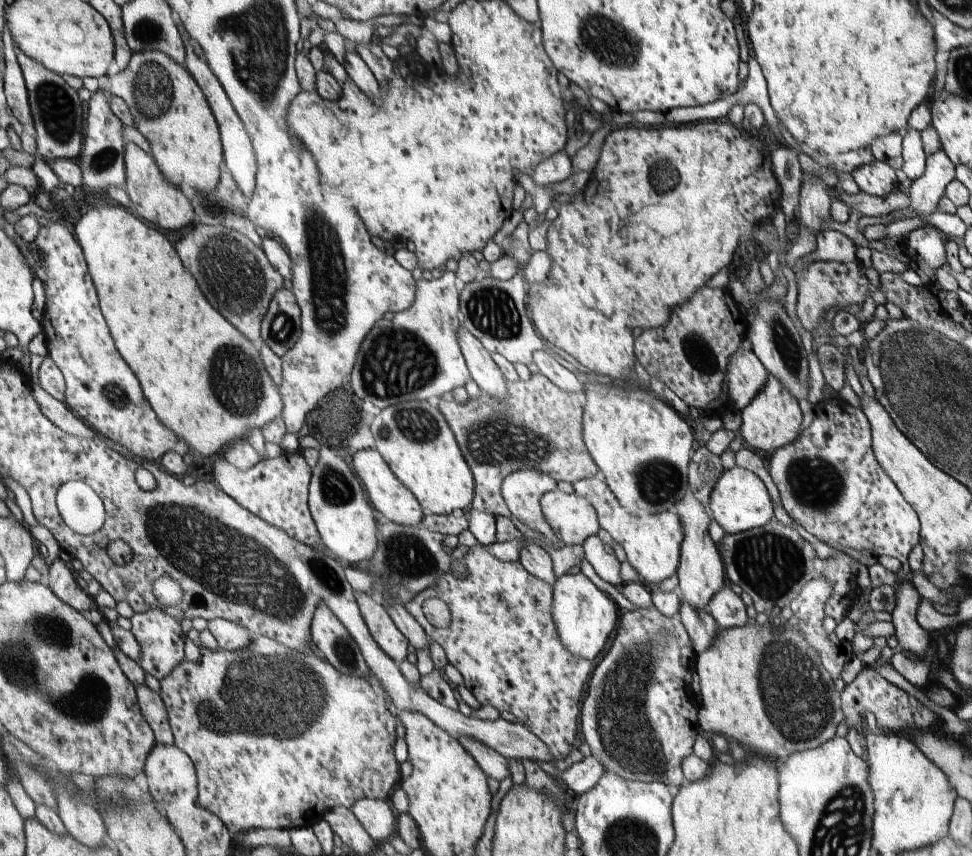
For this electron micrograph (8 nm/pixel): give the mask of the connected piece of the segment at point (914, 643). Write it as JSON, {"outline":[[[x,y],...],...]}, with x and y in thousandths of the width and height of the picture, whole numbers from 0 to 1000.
{"outline":[[[936,678],[926,680],[922,685],[921,694],[922,710],[917,717],[917,727],[924,748],[924,757],[929,763],[936,762],[943,768],[950,768],[959,750],[955,738],[942,725],[942,713],[948,696]]]}

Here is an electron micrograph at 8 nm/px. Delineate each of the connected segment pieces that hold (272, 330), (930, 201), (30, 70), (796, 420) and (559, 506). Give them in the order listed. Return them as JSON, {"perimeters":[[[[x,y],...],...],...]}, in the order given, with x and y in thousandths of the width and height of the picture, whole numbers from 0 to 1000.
{"perimeters":[[[[288,336],[278,355],[277,368],[270,379],[270,398],[290,418],[305,404],[310,390],[310,363],[302,343]]],[[[968,174],[954,185],[953,199],[947,208],[938,213],[934,231],[934,243],[950,257],[965,245],[967,232],[973,220],[983,210],[984,193]]],[[[16,55],[19,76],[29,103],[29,119],[35,138],[37,151],[38,181],[47,189],[58,185],[81,185],[84,175],[84,143],[86,129],[80,114],[80,107],[70,98],[60,85],[46,79],[41,71],[35,70],[27,61]]],[[[791,437],[786,453],[778,460],[778,464],[765,477],[761,479],[762,496],[759,501],[761,507],[759,511],[765,516],[766,521],[772,522],[779,529],[792,533],[800,523],[817,516],[821,512],[825,495],[825,481],[823,479],[822,470],[813,463],[811,453],[805,451],[800,446],[800,442],[796,442]]],[[[567,574],[557,582],[558,599],[570,617],[578,637],[600,637],[607,626],[614,625],[617,612],[610,590],[593,576]]]]}

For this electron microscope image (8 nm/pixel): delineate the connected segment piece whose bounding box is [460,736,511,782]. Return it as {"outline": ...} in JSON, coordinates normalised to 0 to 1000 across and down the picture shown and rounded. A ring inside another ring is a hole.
{"outline":[[[475,860],[473,869],[490,886],[492,893],[495,893],[495,897],[505,909],[515,914],[520,909],[526,908],[523,888],[516,881],[481,860]]]}

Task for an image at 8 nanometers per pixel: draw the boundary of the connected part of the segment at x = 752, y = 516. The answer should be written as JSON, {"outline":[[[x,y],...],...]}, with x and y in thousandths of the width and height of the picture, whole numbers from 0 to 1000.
{"outline":[[[762,546],[744,551],[730,579],[731,603],[750,624],[758,624],[777,616],[784,616],[796,606],[795,586],[786,563]]]}

